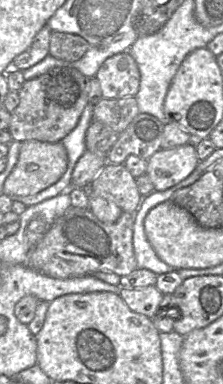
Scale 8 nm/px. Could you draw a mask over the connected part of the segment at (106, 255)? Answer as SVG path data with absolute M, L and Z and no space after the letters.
M70 206L58 217L29 257L28 266L48 277L68 279L108 271L120 277L137 269L133 249L136 212L123 212L114 223L100 221L88 208Z

